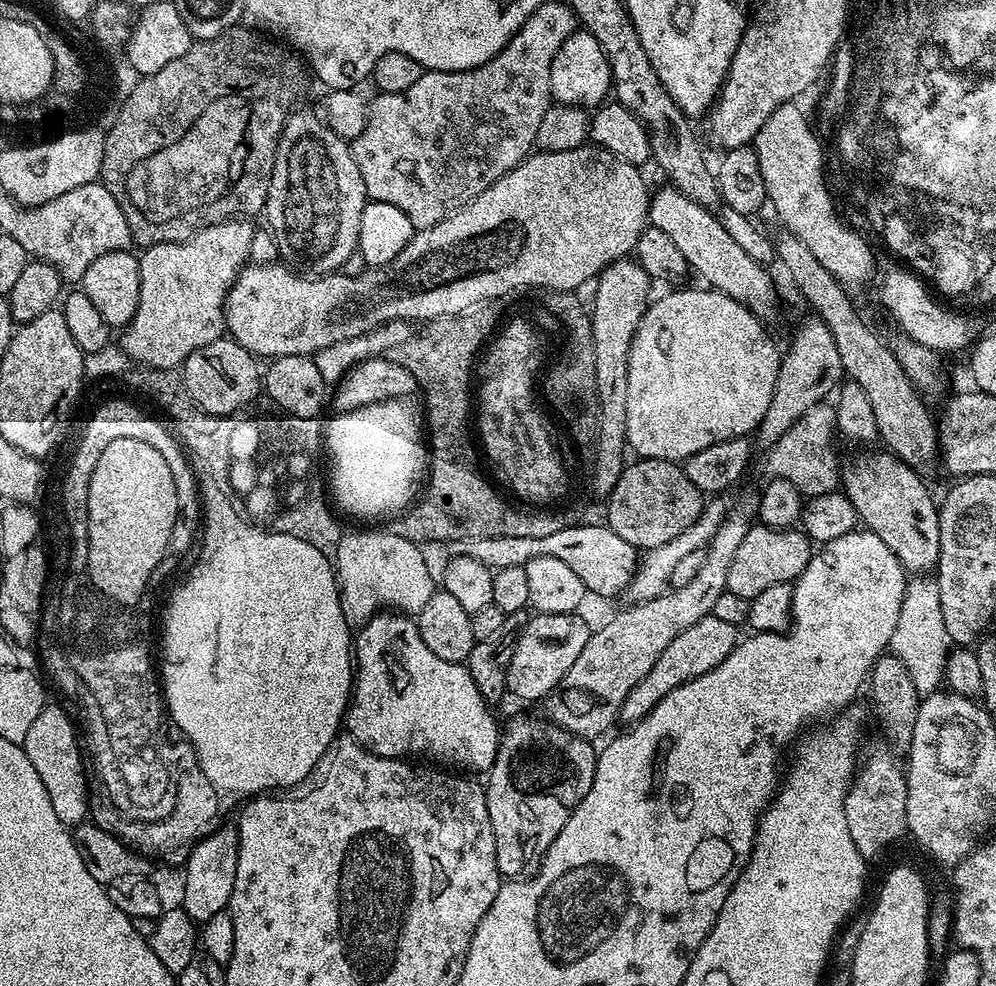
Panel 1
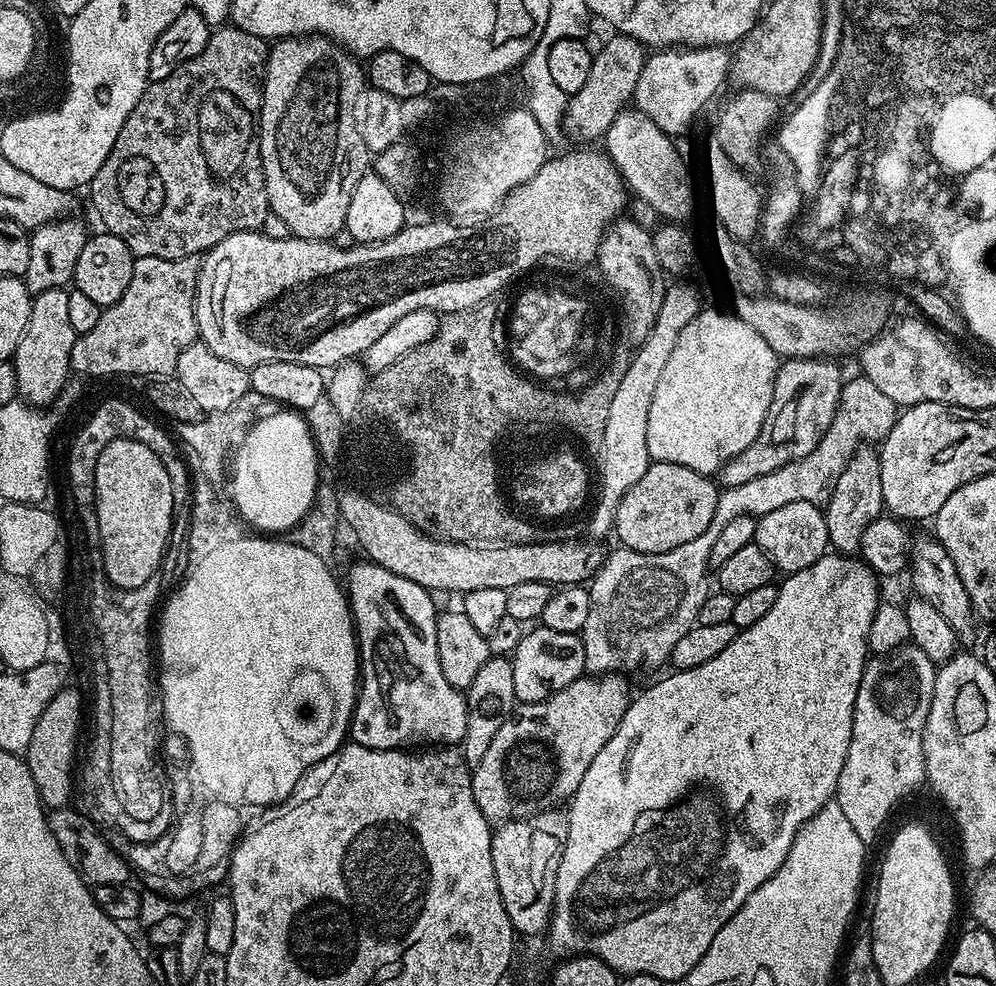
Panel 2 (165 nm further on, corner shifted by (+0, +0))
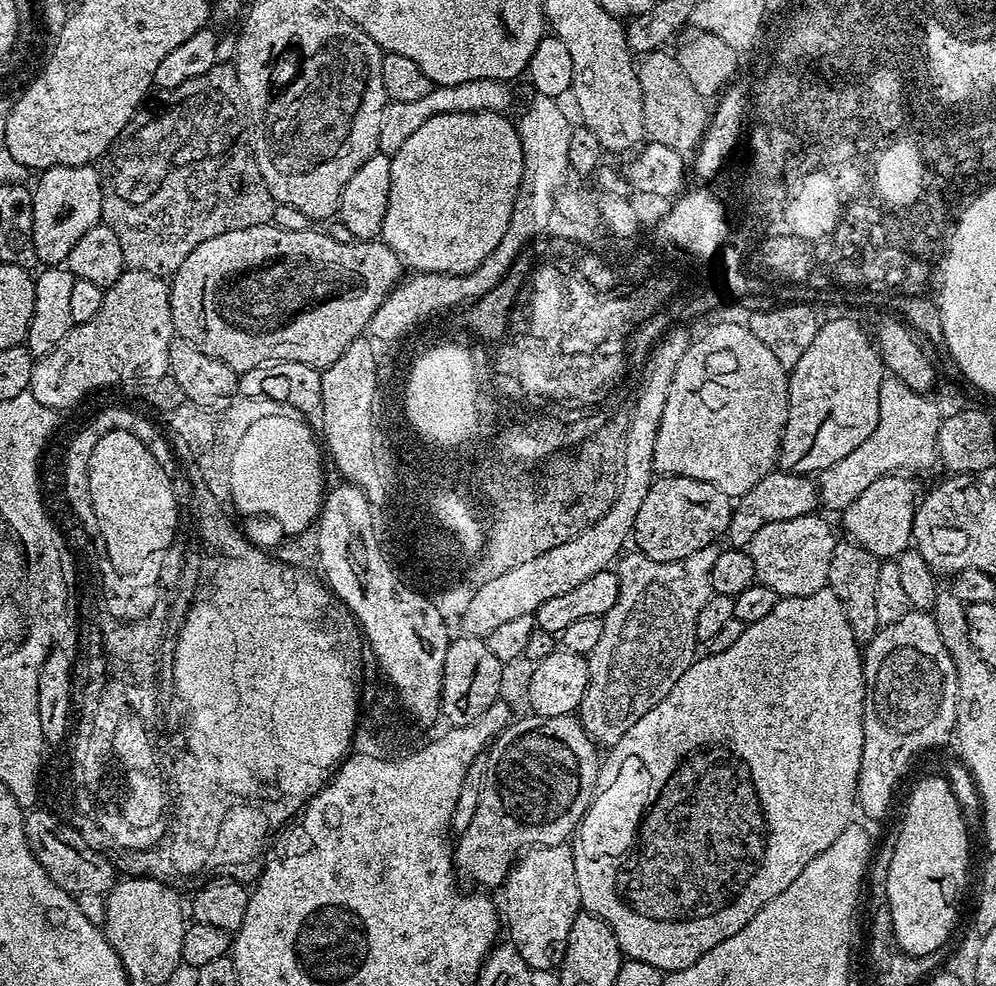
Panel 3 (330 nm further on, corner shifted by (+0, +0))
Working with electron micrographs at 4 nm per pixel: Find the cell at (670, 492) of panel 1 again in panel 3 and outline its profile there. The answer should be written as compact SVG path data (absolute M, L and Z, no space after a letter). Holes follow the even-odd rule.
M661 475L649 484L632 523L631 531L636 534L635 547L654 562L684 560L690 554L707 549L711 540L719 536L721 539L727 533L732 510L730 497L710 482L689 476Z

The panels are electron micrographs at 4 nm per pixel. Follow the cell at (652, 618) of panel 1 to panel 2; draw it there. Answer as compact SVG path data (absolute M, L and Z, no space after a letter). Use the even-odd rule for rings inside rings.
M585 674L547 700L533 704L517 703L510 719L502 722L498 734L494 734L494 742L490 742L486 754L482 754L482 762L474 766L472 789L478 810L482 810L490 822L525 820L539 812L559 809L565 802L571 801L586 770L590 770L590 762L598 758L598 750L610 742L614 730L618 730L626 714L630 695L624 680L627 679L620 674Z

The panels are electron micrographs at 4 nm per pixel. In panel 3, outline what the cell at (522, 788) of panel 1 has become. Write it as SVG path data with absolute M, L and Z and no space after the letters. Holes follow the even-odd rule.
M567 843L562 844L542 844L539 846L533 846L523 853L513 863L512 867L508 870L508 876L505 877L502 885L502 891L504 891L504 904L502 900L502 920L506 925L506 932L508 928L507 939L515 946L516 953L528 964L529 969L555 969L558 964L557 957L563 953L564 943L566 942L566 934L570 934L570 922L574 922L576 913L581 907L580 895L578 894L578 886L576 885L576 879L574 878L574 858L572 857L571 847Z

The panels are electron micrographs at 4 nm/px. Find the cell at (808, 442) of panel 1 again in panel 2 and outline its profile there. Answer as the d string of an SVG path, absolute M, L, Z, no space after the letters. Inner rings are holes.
M856 374L856 377L845 379L844 389L840 395L840 405L836 411L834 422L826 430L823 438L814 446L814 450L810 454L806 454L806 458L790 462L786 466L782 466L778 470L774 470L770 474L762 474L762 478L754 478L754 482L745 482L742 486L734 486L733 488L725 488L720 492L718 498L718 506L714 506L714 518L710 518L710 526L706 526L706 530L702 530L702 534L698 534L698 538L693 538L691 542L685 542L682 546L674 546L674 550L666 550L662 554L642 554L635 552L623 546L617 547L617 552L609 551L604 558L604 564L598 569L596 575L592 577L590 583L587 585L588 597L590 598L590 615L586 618L586 626L582 633L584 642L584 653L586 654L585 669L592 674L629 674L628 672L636 672L639 668L660 668L663 664L667 665L672 659L672 651L674 646L678 646L678 641L682 639L682 634L686 634L696 624L698 618L698 610L702 610L702 602L706 602L710 585L708 585L708 572L710 558L710 550L714 546L714 542L718 542L718 534L722 534L722 530L726 530L726 525L734 522L734 518L742 518L743 516L762 517L770 514L770 510L779 510L782 506L786 506L790 502L810 502L817 506L827 505L828 499L832 496L834 486L838 482L838 478L846 466L850 462L850 458L856 453L857 448L861 447L865 442L872 442L868 440L876 440L875 442L882 442L890 434L890 430L894 426L898 415L898 407L894 401L882 394L878 387L867 379L863 374Z

